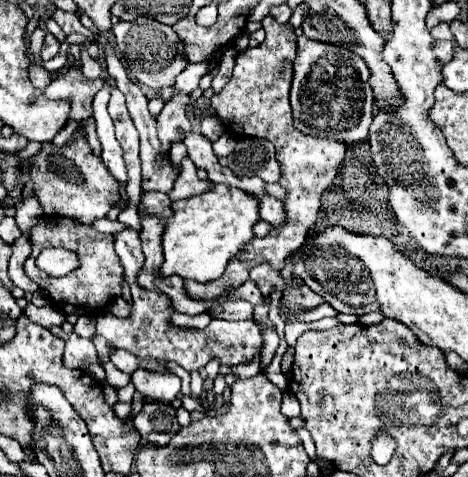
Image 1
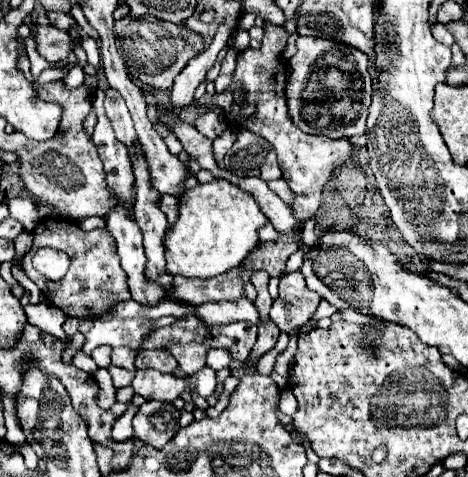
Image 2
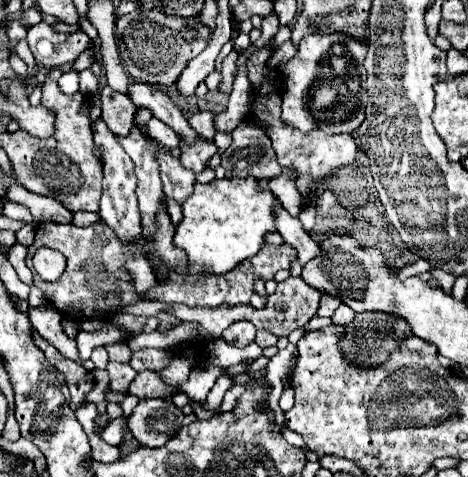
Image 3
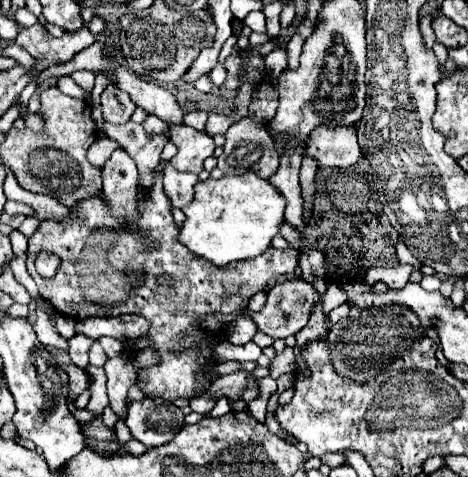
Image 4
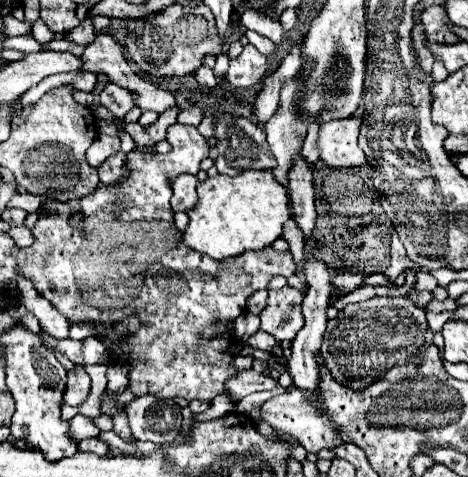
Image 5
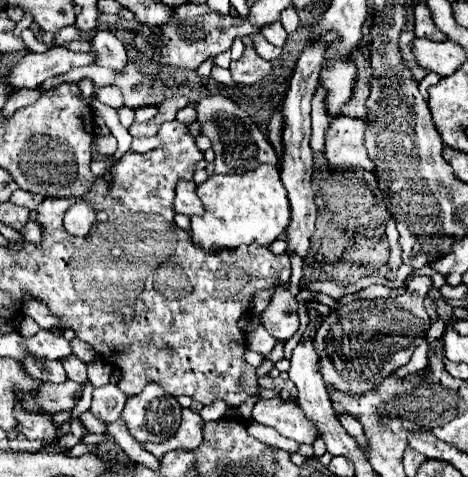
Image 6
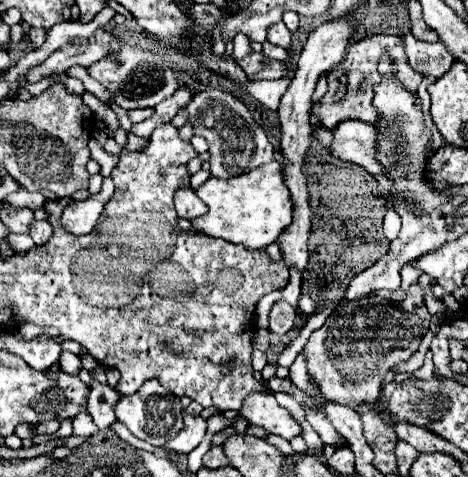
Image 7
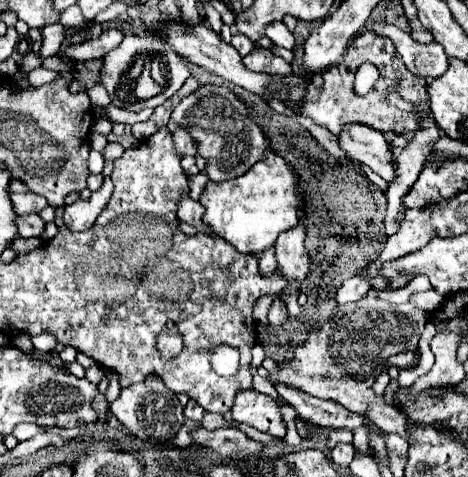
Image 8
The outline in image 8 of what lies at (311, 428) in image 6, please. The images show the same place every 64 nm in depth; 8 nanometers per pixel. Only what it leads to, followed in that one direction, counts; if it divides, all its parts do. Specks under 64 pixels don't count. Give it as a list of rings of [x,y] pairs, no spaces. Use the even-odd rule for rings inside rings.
[[[246,390],[236,396],[236,404],[232,406],[232,418],[278,438],[284,438],[288,432],[276,400],[256,390]]]

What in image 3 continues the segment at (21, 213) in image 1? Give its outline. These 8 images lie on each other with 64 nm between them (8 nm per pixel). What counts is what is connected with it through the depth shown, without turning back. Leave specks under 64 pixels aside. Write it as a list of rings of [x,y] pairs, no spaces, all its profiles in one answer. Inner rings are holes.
[[[6,200],[6,204],[4,204],[4,214],[6,214],[8,218],[22,220],[22,222],[26,222],[26,224],[32,224],[32,222],[34,222],[30,210],[28,210],[24,204],[18,204],[18,202],[12,202],[12,200]]]

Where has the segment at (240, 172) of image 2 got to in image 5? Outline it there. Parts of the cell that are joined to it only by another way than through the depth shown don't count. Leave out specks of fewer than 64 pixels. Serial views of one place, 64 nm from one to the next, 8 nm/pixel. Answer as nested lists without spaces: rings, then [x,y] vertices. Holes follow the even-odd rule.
[[[214,112],[216,118],[216,138],[218,138],[218,158],[216,158],[216,168],[220,174],[228,174],[228,176],[238,176],[244,170],[274,170],[276,168],[276,158],[272,156],[272,150],[266,142],[266,132],[246,120],[246,118],[238,118],[238,116],[230,116],[224,112]]]

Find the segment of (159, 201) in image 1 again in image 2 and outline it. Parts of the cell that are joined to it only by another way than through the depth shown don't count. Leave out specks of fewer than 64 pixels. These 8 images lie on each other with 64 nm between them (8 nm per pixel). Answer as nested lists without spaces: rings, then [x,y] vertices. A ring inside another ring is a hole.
[[[160,194],[158,198],[158,206],[160,210],[166,214],[168,222],[174,224],[176,222],[176,208],[178,208],[178,200],[174,196],[166,196],[166,194]]]

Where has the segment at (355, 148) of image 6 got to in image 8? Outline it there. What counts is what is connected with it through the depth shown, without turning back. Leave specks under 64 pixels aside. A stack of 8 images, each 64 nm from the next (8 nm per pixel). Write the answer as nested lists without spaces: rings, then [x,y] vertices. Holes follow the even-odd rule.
[[[346,124],[338,136],[340,148],[356,162],[366,164],[386,182],[394,182],[396,166],[384,134],[366,124]]]

